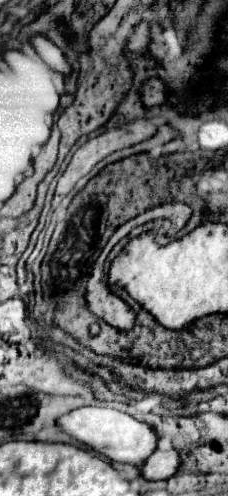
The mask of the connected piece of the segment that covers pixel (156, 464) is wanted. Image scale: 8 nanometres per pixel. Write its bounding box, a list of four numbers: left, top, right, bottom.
[138,448,180,480]

